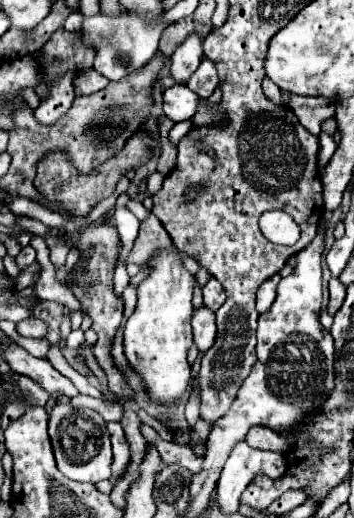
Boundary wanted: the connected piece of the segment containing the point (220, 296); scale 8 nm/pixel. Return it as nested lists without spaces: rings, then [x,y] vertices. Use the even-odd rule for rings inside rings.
[[[210,278],[210,282],[202,288],[204,294],[204,305],[208,306],[210,310],[218,310],[226,300],[226,294],[220,282],[216,278]]]

